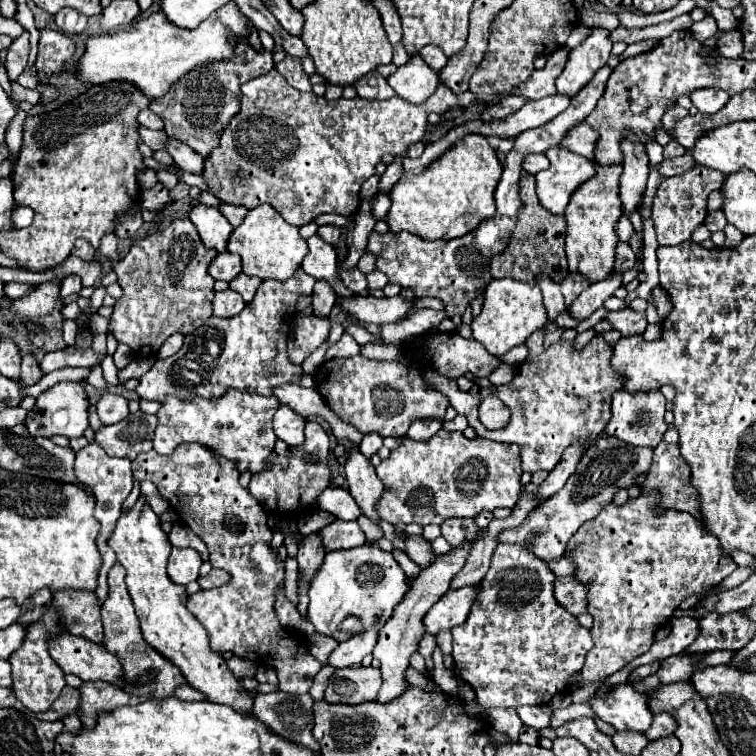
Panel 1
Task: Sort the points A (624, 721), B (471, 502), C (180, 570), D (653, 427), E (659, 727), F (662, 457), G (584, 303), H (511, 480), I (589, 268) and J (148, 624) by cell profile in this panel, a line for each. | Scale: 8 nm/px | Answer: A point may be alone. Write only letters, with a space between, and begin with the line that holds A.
A
B H
C
D
E
F
G
I
J

